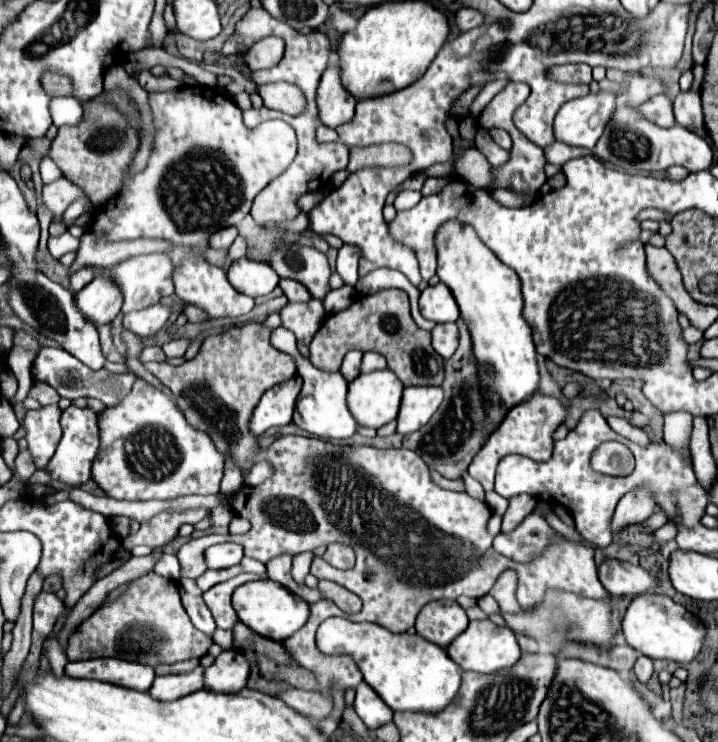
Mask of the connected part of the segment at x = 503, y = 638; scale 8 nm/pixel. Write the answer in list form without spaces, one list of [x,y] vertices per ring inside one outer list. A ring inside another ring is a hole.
[[[492,620],[470,622],[468,628],[446,648],[446,652],[462,670],[472,670],[480,674],[492,674],[504,668],[512,668],[520,658],[514,630],[510,630],[508,626],[496,626]]]

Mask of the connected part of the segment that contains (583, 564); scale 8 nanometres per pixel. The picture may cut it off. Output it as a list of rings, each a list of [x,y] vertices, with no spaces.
[[[280,436],[280,438],[274,440],[268,448],[258,446],[258,448],[254,450],[252,458],[246,460],[246,464],[242,466],[242,476],[246,478],[246,476],[250,474],[252,466],[258,464],[258,462],[262,462],[262,460],[266,460],[266,462],[272,464],[274,474],[272,474],[268,480],[264,480],[262,484],[250,486],[250,490],[244,490],[246,484],[242,484],[242,488],[238,488],[238,490],[230,496],[230,508],[234,510],[234,514],[246,518],[246,520],[252,524],[250,532],[246,532],[244,536],[240,536],[240,544],[244,546],[244,556],[254,558],[254,560],[260,560],[262,564],[268,564],[268,562],[270,562],[272,558],[276,558],[276,556],[282,556],[282,554],[300,554],[300,552],[304,552],[304,550],[316,550],[316,548],[328,546],[328,544],[332,544],[332,542],[348,544],[348,546],[352,546],[354,552],[356,552],[356,566],[354,566],[354,570],[336,570],[336,568],[332,568],[332,566],[326,566],[326,564],[322,562],[322,558],[318,558],[316,562],[312,562],[310,572],[312,572],[316,578],[332,580],[332,582],[336,582],[336,584],[348,588],[350,592],[356,592],[356,594],[362,598],[362,604],[364,604],[362,610],[360,610],[358,614],[344,614],[344,612],[332,601],[321,600],[318,603],[309,605],[310,620],[308,620],[308,624],[306,624],[300,632],[296,632],[296,636],[290,636],[288,640],[282,642],[282,644],[288,648],[288,652],[292,652],[294,660],[296,660],[300,666],[304,666],[304,668],[308,668],[308,670],[312,670],[312,672],[316,674],[316,680],[318,680],[316,692],[320,692],[320,694],[322,694],[324,698],[328,698],[328,700],[332,700],[332,688],[338,686],[338,688],[342,688],[342,690],[346,692],[346,690],[350,690],[350,688],[356,688],[356,686],[362,682],[362,674],[360,674],[358,666],[350,656],[324,656],[320,650],[316,650],[316,644],[314,644],[316,628],[320,626],[322,620],[326,620],[326,618],[330,618],[330,616],[348,618],[348,620],[352,620],[352,622],[374,622],[374,624],[386,626],[386,630],[390,630],[390,632],[406,632],[406,630],[410,630],[410,628],[414,626],[416,614],[420,612],[420,608],[422,608],[424,604],[428,604],[428,602],[432,602],[432,600],[442,600],[442,598],[446,598],[446,600],[456,600],[458,596],[470,596],[470,598],[476,598],[476,600],[478,600],[478,598],[486,596],[486,594],[492,590],[492,586],[494,586],[494,582],[498,580],[498,576],[500,576],[504,570],[508,570],[508,568],[514,570],[514,572],[518,574],[518,590],[516,590],[516,598],[518,598],[518,604],[520,604],[520,608],[522,608],[524,612],[536,610],[536,608],[542,604],[546,590],[564,590],[564,592],[574,592],[574,594],[578,594],[578,596],[592,598],[592,600],[610,600],[610,594],[604,590],[604,586],[602,586],[600,580],[598,580],[598,570],[596,570],[596,564],[594,564],[594,550],[592,550],[592,548],[586,548],[586,546],[582,546],[582,544],[574,544],[574,542],[562,538],[560,542],[552,544],[550,550],[548,550],[542,558],[536,558],[536,560],[530,562],[530,564],[516,564],[516,562],[510,562],[510,560],[504,558],[504,556],[494,554],[494,552],[492,552],[492,536],[486,532],[486,522],[488,522],[488,518],[492,516],[490,508],[488,508],[484,502],[478,502],[478,500],[470,498],[466,492],[450,492],[450,490],[444,490],[444,488],[436,486],[436,484],[430,480],[430,472],[428,472],[428,466],[424,464],[424,460],[422,460],[416,452],[412,452],[412,450],[408,450],[408,448],[388,448],[388,450],[382,450],[382,448],[374,448],[374,446],[342,446],[342,444],[330,444],[330,442],[324,442],[324,440],[320,440],[320,438],[306,438],[306,436]]]

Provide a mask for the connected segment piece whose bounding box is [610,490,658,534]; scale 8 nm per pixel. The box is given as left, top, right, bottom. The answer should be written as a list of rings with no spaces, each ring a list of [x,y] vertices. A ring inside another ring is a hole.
[[[644,490],[630,492],[618,502],[618,512],[612,516],[612,534],[632,526],[632,524],[642,524],[652,512],[656,512],[658,506],[652,502],[652,494]]]

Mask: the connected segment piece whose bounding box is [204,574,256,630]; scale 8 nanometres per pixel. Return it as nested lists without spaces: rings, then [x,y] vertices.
[[[238,574],[236,578],[228,580],[228,582],[220,582],[214,588],[210,588],[208,592],[204,592],[204,602],[210,608],[218,628],[224,630],[232,629],[239,620],[234,608],[232,608],[232,604],[230,604],[230,596],[238,586],[242,586],[248,580],[256,580],[256,576]]]

